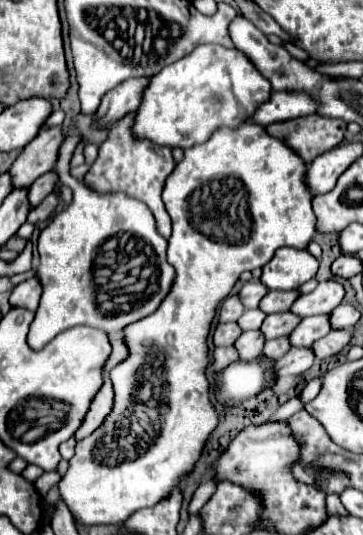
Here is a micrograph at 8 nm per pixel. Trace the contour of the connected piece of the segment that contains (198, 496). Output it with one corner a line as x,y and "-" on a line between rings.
210,476
206,482
202,482
198,488
196,488
196,492
194,492
194,496
192,496
192,502
190,502
190,514
198,514
200,512
200,508
210,500
210,496
216,492
216,480
214,480
214,476

